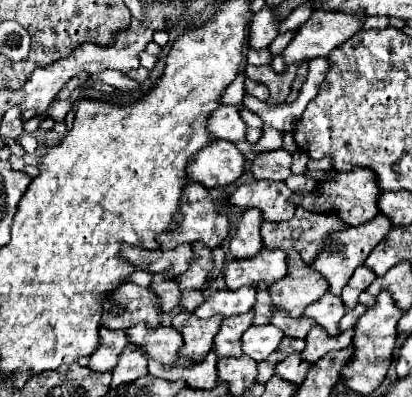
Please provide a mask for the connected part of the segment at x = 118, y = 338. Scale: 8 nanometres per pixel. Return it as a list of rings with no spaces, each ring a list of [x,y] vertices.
[[[101,326],[99,328],[99,346],[91,354],[87,368],[93,372],[113,370],[113,366],[125,346],[127,346],[127,336],[123,330],[109,330],[109,328]]]

